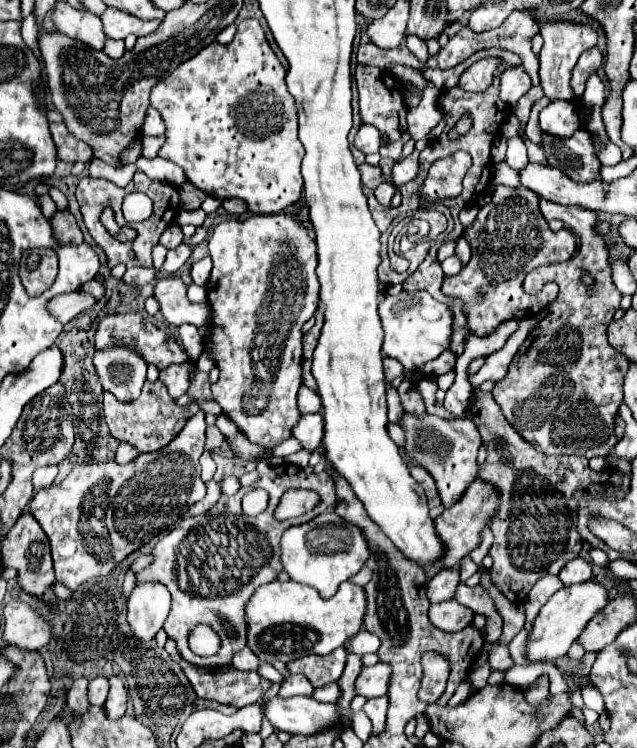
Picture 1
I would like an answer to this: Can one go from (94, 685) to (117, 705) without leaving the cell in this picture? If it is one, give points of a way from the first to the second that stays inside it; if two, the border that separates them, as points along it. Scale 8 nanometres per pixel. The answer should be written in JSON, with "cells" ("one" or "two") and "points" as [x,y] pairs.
{"cells":"two","points":[[104,707],[108,699],[108,677]]}

